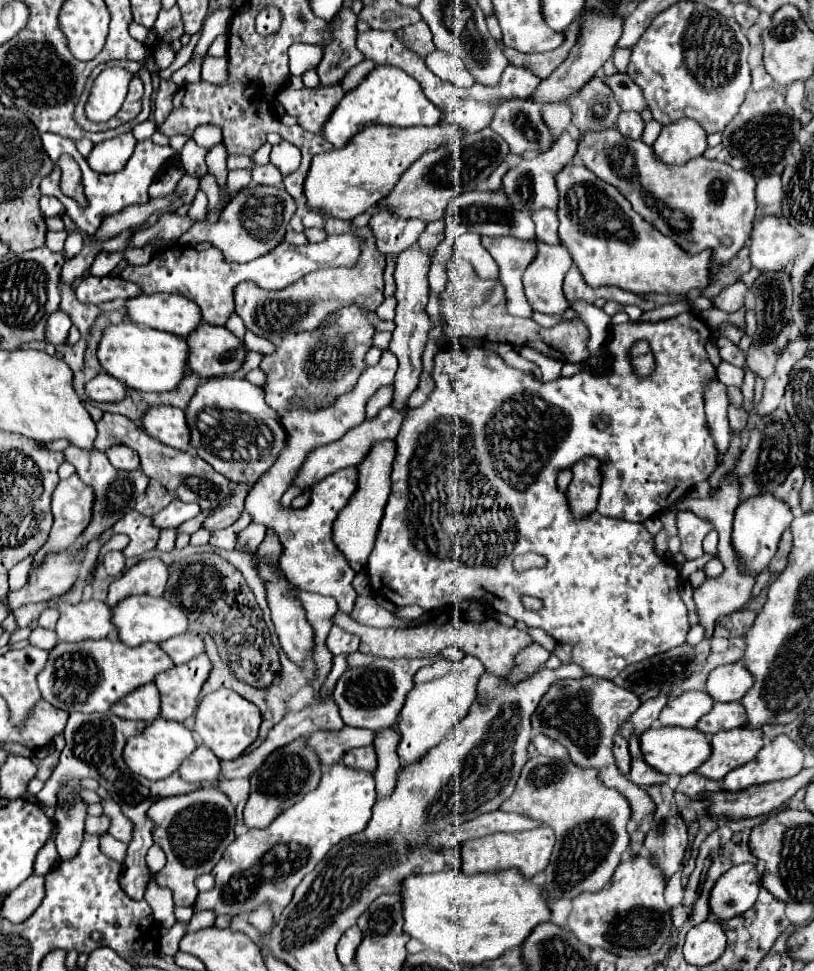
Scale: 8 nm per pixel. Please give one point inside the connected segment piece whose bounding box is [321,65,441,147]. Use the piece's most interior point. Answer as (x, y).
(389, 96)

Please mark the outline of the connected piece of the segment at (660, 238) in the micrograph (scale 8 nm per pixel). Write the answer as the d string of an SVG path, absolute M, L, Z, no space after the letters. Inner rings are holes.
M565 165L557 175L555 183L559 189L559 239L571 253L573 261L577 263L583 279L589 287L603 287L603 285L615 285L625 291L633 293L689 293L693 289L701 289L709 285L711 275L711 255L709 251L703 251L695 257L681 251L671 237L661 235L651 223L643 221L639 213L631 209L627 199L609 183L595 177L589 169L583 165Z

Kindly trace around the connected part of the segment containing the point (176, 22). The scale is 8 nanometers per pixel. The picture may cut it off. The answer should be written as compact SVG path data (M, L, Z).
M177 5L169 10L161 9L154 23L154 28L159 41L170 43L180 39L183 35L183 21Z

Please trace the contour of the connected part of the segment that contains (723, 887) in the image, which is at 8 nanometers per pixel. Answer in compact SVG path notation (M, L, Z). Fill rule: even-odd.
M743 863L731 867L723 873L709 895L709 911L719 923L743 915L753 907L759 895L757 871L753 863Z

